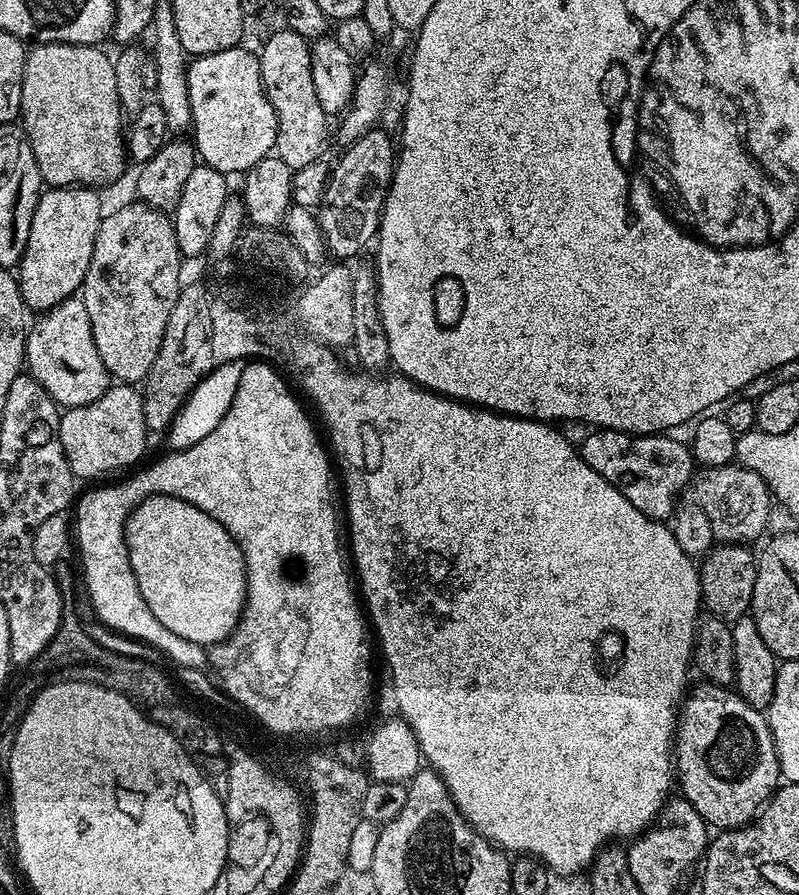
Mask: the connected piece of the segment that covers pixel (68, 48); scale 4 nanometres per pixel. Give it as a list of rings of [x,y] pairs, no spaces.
[[[37,43],[33,48],[24,57],[19,119],[38,162],[41,181],[53,188],[70,188],[101,186],[118,179],[126,161],[126,116],[118,98],[113,57],[95,44]]]

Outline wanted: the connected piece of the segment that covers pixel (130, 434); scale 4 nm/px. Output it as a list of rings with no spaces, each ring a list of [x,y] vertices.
[[[117,383],[109,387],[102,398],[67,409],[61,415],[60,441],[73,477],[92,480],[95,476],[104,476],[119,468],[131,469],[145,459],[144,447],[148,444],[150,433],[142,414],[142,395],[132,388],[135,387],[131,383]]]

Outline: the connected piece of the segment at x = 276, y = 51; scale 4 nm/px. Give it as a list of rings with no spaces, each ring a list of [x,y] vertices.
[[[284,26],[281,29],[281,32],[274,33],[258,48],[260,80],[264,83],[264,92],[270,106],[274,106],[276,115],[275,155],[295,170],[325,155],[324,147],[328,144],[328,136],[330,140],[330,116],[322,110],[322,102],[318,102],[318,90],[314,90],[309,41],[299,36],[293,28]]]

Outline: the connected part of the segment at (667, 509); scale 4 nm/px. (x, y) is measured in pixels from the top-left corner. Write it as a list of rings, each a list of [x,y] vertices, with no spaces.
[[[592,430],[589,432],[592,433],[581,444],[578,444],[580,457],[584,459],[586,466],[590,466],[590,470],[602,474],[602,478],[606,478],[606,482],[610,482],[610,486],[614,486],[627,498],[630,506],[642,510],[642,514],[646,514],[652,520],[667,521],[677,503],[676,495],[687,484],[689,487],[694,476],[694,461],[689,445],[687,443],[679,444],[676,440],[664,441],[664,438],[656,434],[629,434],[611,430]]]

